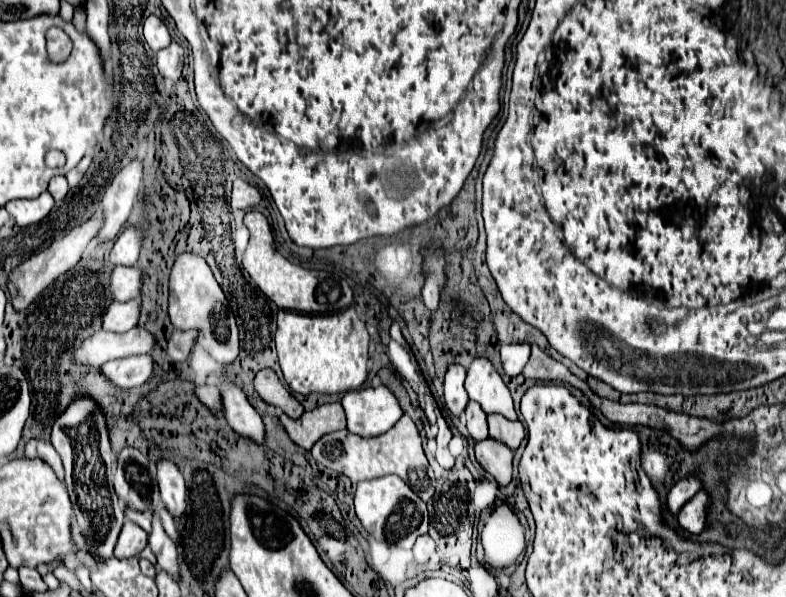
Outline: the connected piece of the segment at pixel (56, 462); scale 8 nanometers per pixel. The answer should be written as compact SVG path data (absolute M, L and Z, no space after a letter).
M30 439L28 445L26 445L26 457L28 459L42 459L44 463L48 463L54 471L56 471L56 477L60 481L64 481L64 467L60 463L60 455L56 455L56 449L52 447L52 443L44 441L44 439Z

